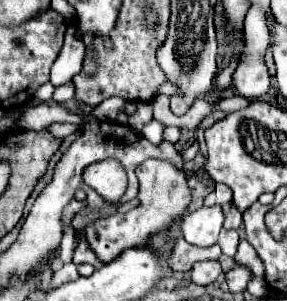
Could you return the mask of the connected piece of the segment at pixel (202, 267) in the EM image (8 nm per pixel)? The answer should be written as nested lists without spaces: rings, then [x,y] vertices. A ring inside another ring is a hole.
[[[202,261],[192,267],[192,281],[196,285],[208,285],[208,283],[214,283],[220,273],[222,273],[222,267],[218,261]]]

